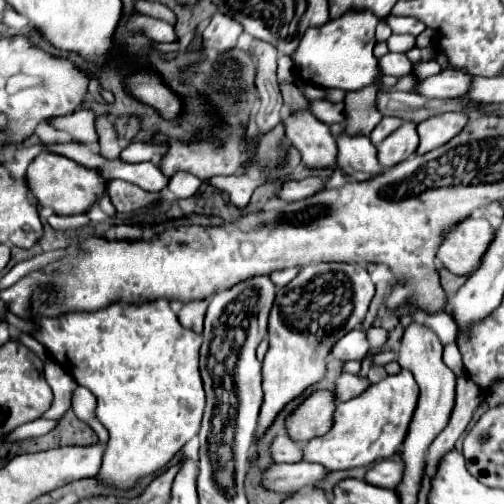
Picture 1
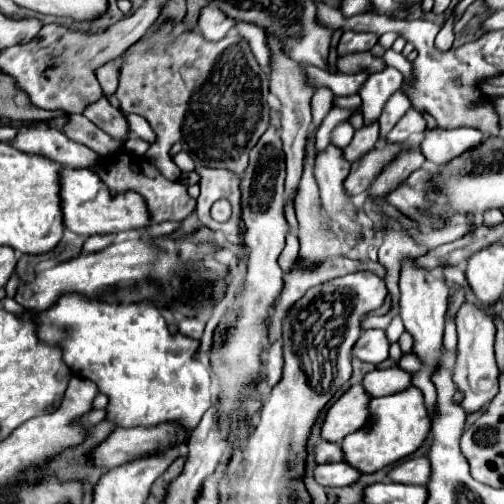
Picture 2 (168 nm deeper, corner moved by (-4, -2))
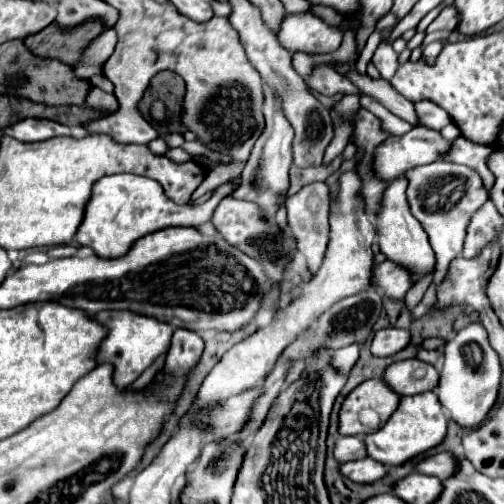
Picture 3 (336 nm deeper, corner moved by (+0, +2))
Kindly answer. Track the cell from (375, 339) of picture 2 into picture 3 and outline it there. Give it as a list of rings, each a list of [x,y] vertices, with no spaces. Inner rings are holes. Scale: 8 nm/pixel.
[[[384,328],[384,330],[376,332],[370,350],[374,356],[392,356],[392,354],[404,350],[410,344],[410,338],[412,338],[412,334],[408,330]]]

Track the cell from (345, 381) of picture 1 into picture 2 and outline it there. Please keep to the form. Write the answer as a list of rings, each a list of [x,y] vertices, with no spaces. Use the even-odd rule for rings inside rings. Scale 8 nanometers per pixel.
[[[384,368],[384,370],[372,370],[362,380],[364,390],[376,398],[376,396],[388,396],[392,392],[400,392],[410,386],[410,374],[400,368]]]

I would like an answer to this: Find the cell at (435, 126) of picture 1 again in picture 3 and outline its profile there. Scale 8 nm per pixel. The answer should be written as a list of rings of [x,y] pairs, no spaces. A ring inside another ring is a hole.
[[[460,136],[454,140],[452,152],[448,152],[448,156],[444,156],[444,160],[476,168],[483,179],[484,187],[489,192],[494,184],[494,175],[488,170],[484,160],[486,160],[488,152],[492,152],[492,148],[494,148],[494,144],[476,144],[472,140],[466,140],[464,136]]]

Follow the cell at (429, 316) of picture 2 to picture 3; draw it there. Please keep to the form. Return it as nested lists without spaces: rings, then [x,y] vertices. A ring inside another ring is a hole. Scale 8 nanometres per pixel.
[[[400,176],[396,178],[390,188],[386,188],[384,192],[384,202],[382,202],[382,212],[378,212],[378,232],[376,232],[376,240],[380,244],[382,254],[388,256],[388,260],[394,260],[398,264],[404,264],[406,268],[412,268],[412,274],[416,278],[422,278],[426,272],[434,270],[436,258],[432,252],[432,246],[428,242],[428,236],[424,232],[424,228],[414,220],[410,206],[406,202],[406,178]]]

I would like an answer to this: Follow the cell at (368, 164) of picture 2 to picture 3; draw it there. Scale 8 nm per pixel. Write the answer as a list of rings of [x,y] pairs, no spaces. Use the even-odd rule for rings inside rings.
[[[416,126],[404,136],[390,136],[374,156],[374,172],[382,180],[396,180],[406,170],[440,160],[452,142],[444,140],[440,132]]]

